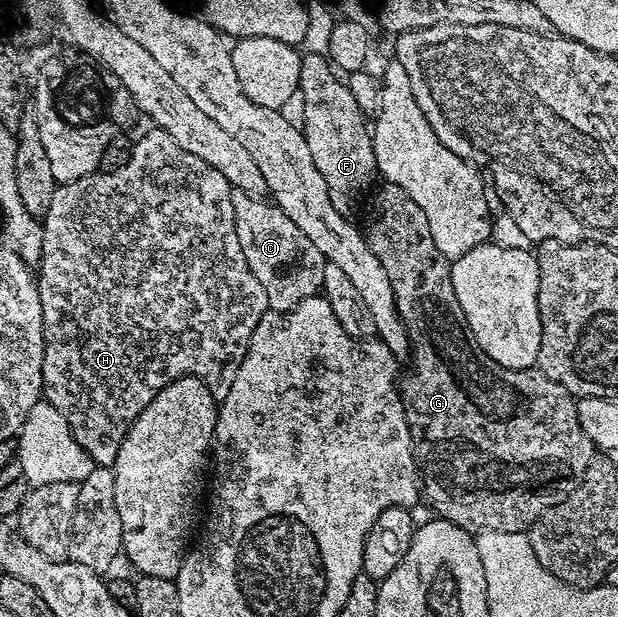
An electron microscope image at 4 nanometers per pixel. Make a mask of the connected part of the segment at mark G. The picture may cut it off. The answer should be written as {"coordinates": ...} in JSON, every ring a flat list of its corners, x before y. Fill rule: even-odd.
{"coordinates":[[382,184,382,189,372,194,373,206,369,209,369,226,364,226,365,241,375,251,379,263,383,263,383,271,387,271,387,279,391,279,391,291,395,291,395,307,403,319,403,327,407,327,407,335,411,346,411,366,413,370,409,373,409,381,402,380,399,385,401,399,405,403,405,418,409,424,409,434,413,444,413,454,417,464,417,475,419,478,419,489,423,494,423,501,426,501,434,509,436,516,442,521,449,521,452,525,463,527,474,535,479,533,525,533,535,519,537,513,546,505,553,504,565,496,569,489,579,487,583,483,583,475,587,475,587,467,595,460,595,446,591,439,583,431,577,414,578,398,567,391,559,383,555,383,547,374,542,373,540,368,512,369,495,363,479,347,471,327,467,323,467,315,463,315,463,307,459,307,459,299,455,299,455,287,451,283,451,271,453,266,450,258,445,257,435,247,435,239,431,239,431,223,427,223,427,215,423,215,423,207,403,191,403,187]]}

